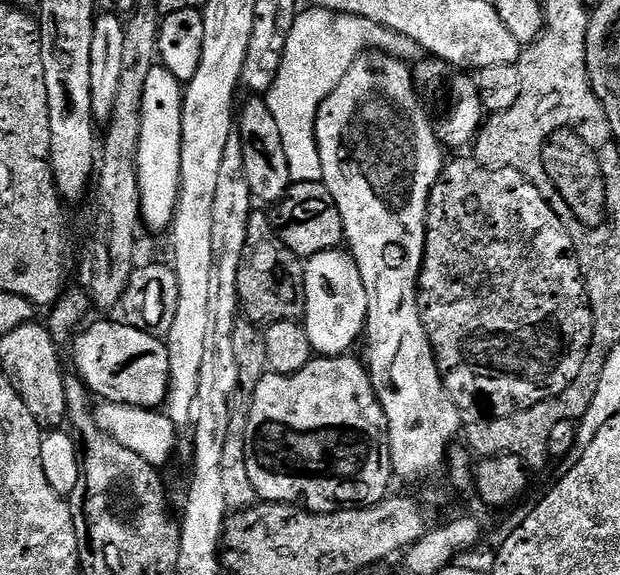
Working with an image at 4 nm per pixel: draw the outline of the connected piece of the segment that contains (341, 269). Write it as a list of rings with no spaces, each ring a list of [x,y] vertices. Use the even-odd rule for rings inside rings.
[[[335,249],[320,252],[315,258],[309,258],[304,268],[304,313],[302,326],[310,337],[310,345],[317,356],[343,355],[351,352],[356,342],[361,342],[368,321],[366,305],[366,289],[362,285],[362,277],[358,273],[358,265],[351,254]]]

